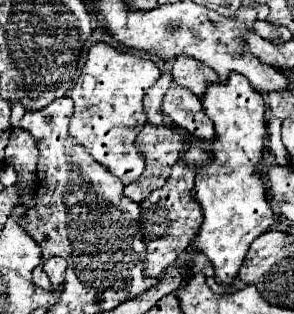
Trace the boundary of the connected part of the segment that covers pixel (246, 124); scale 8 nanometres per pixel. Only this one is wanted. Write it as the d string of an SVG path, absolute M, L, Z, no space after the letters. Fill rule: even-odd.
M230 73L226 83L208 83L202 105L214 123L216 139L212 161L204 169L198 169L192 189L192 197L200 203L204 215L192 245L196 253L204 253L210 259L216 283L234 285L250 243L274 223L274 213L266 201L266 189L256 169L266 137L266 105L264 97L240 73Z

